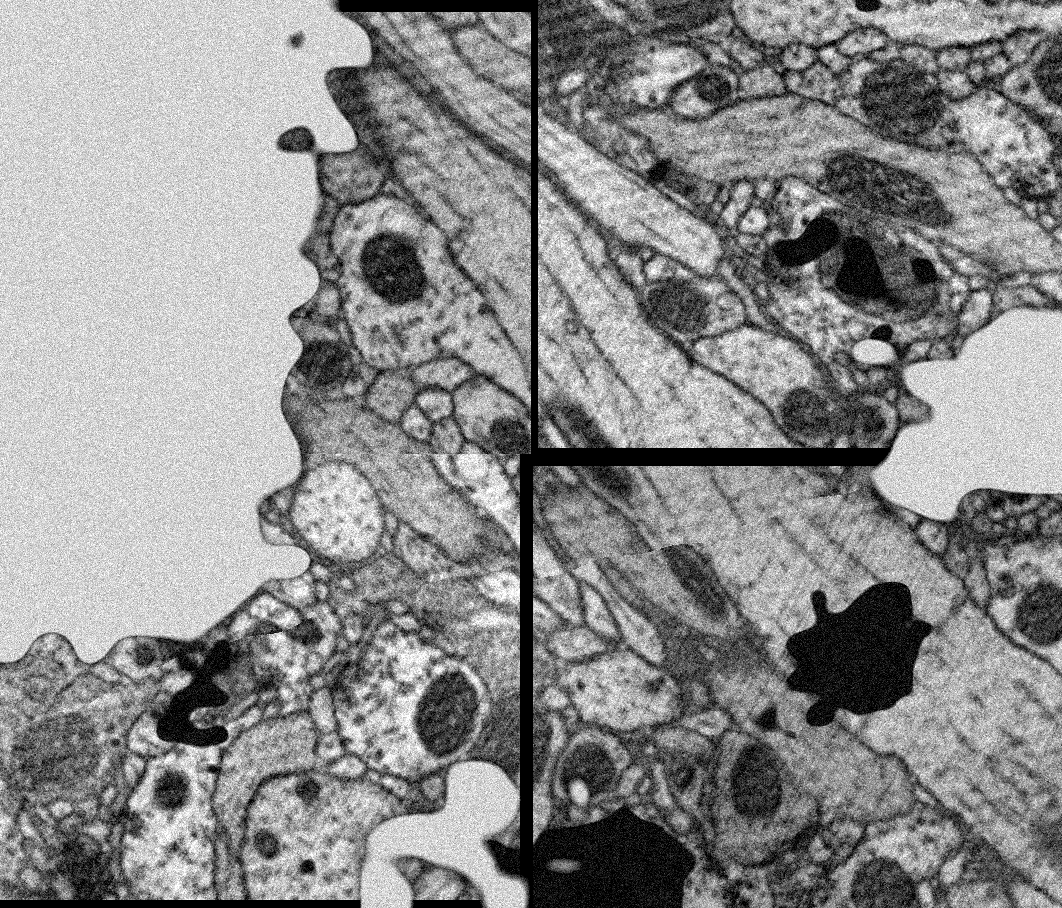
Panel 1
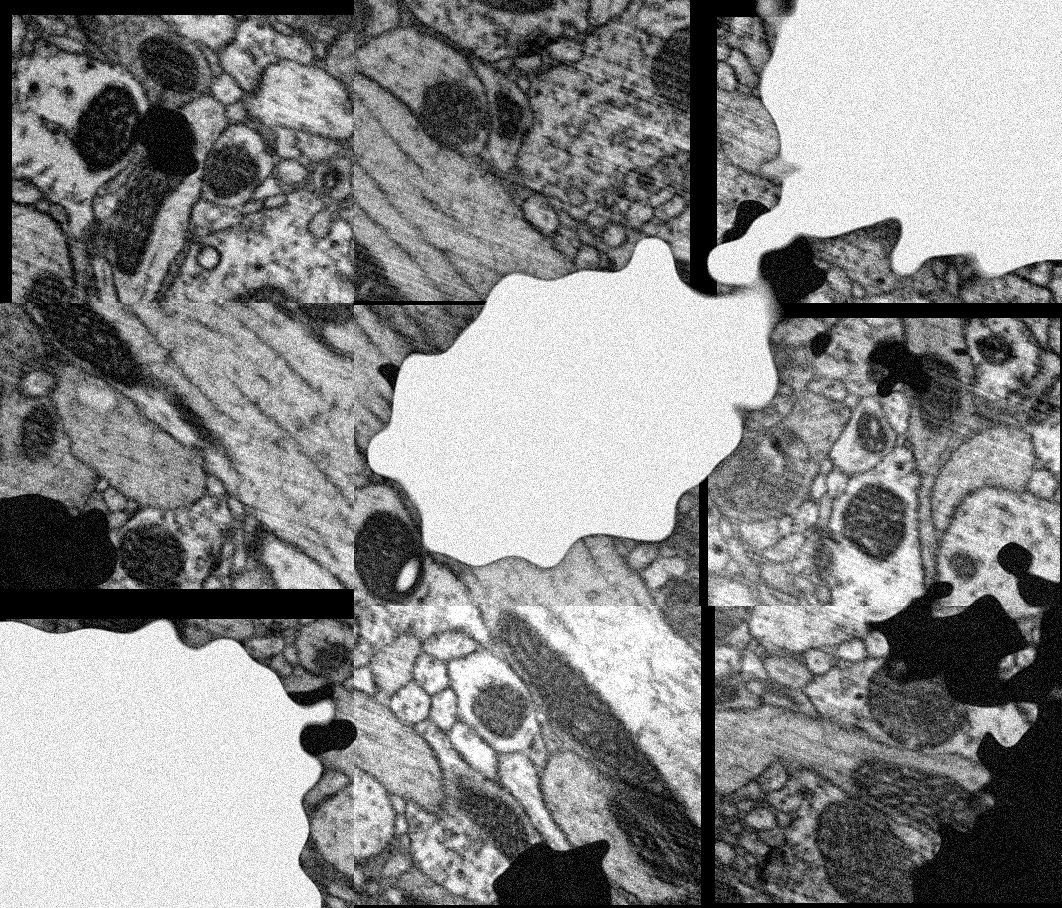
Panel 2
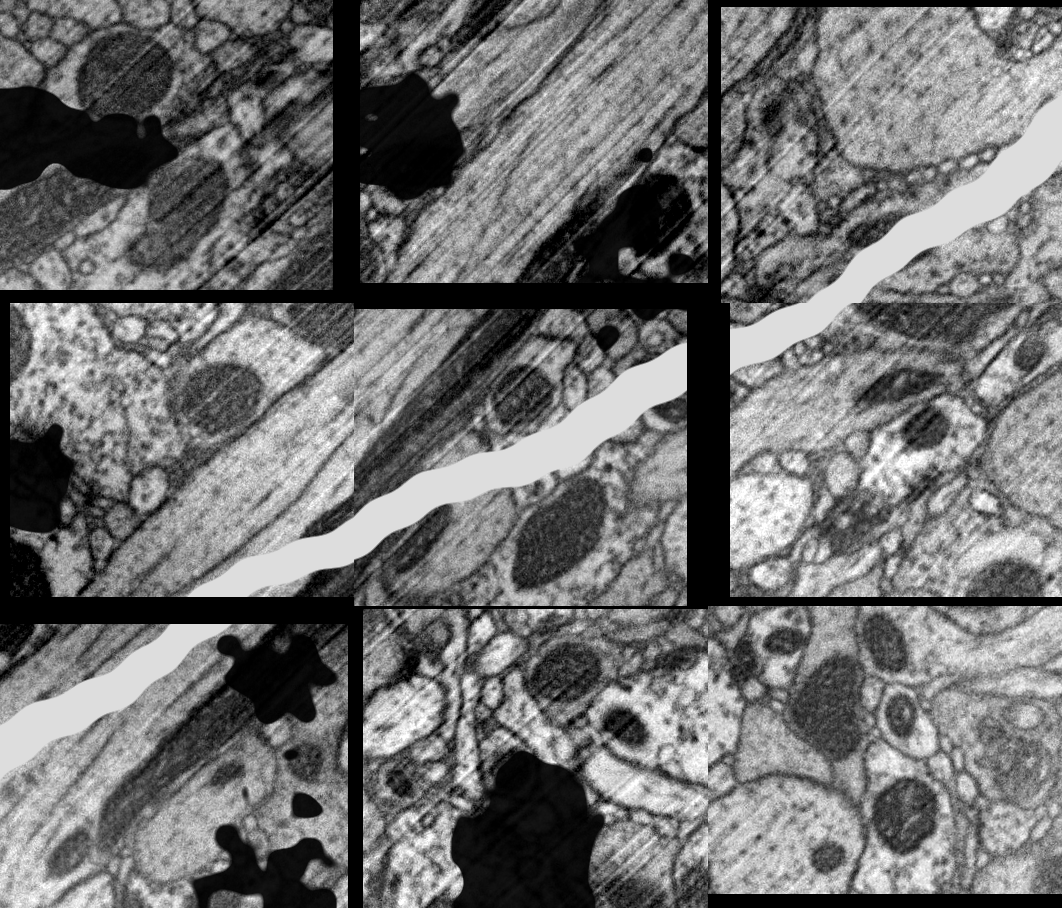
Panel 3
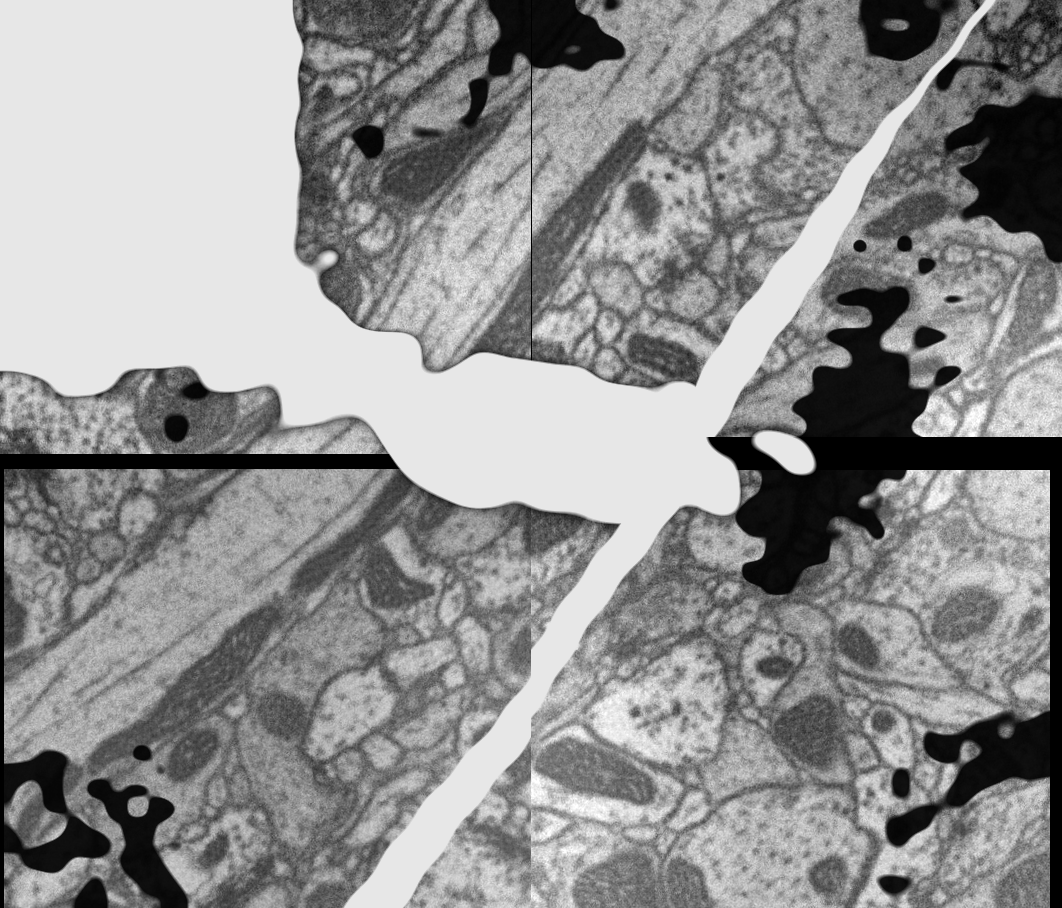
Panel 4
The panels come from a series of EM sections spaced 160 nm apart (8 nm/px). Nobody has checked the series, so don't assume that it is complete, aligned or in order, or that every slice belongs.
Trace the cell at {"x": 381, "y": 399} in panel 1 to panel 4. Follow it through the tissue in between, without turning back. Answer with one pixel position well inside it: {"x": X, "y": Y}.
{"x": 615, "y": 288}

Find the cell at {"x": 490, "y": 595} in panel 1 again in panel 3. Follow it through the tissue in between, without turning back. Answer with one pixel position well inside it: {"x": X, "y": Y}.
{"x": 503, "y": 652}

